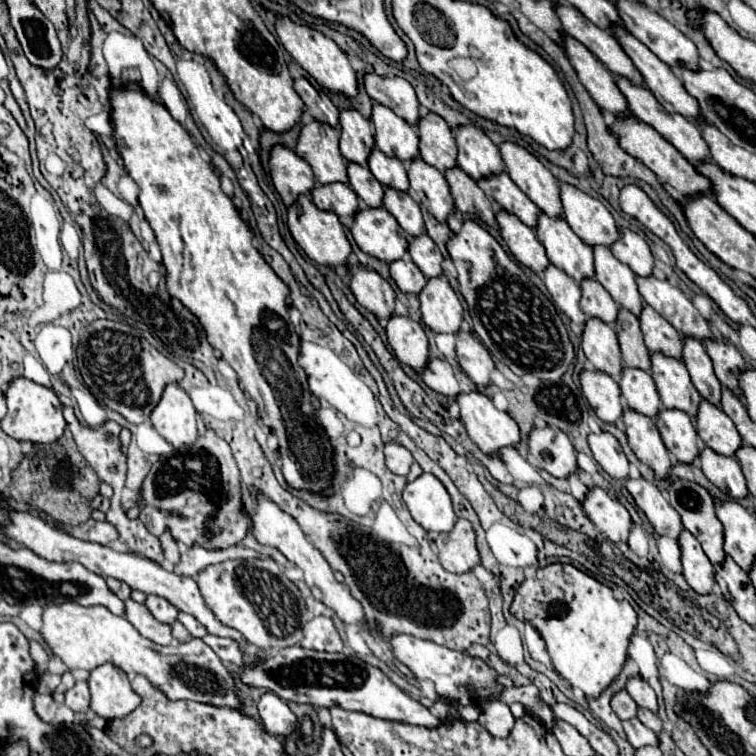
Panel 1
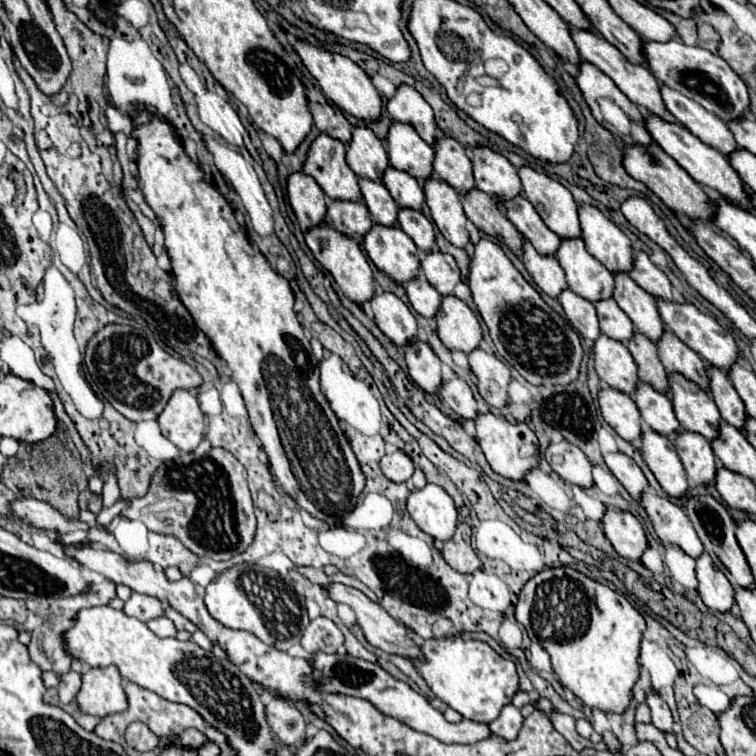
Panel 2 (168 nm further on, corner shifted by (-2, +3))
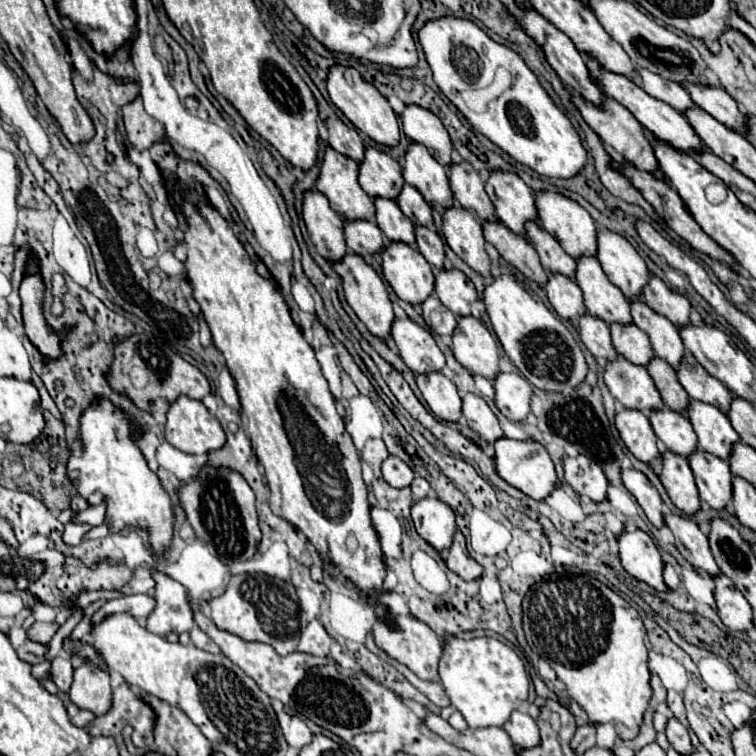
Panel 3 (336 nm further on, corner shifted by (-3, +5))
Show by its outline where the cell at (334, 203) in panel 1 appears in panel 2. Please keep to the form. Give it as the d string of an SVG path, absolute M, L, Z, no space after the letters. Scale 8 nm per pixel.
M331 200L327 204L325 222L337 232L357 240L361 240L373 226L371 214L363 202L341 202L341 200Z

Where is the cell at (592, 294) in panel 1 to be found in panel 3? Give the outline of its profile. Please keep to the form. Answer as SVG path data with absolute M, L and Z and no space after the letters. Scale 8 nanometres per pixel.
M612 322L610 334L612 334L614 348L618 350L620 356L624 356L630 362L640 364L640 366L646 366L652 360L654 350L650 346L650 340L648 340L646 332L642 332L634 322L630 322L626 326L622 326L620 322Z

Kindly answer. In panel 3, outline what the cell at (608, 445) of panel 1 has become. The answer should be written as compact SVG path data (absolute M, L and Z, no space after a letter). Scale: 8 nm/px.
M634 468L622 470L622 482L632 492L632 496L638 500L638 504L644 510L644 514L648 516L648 520L656 528L662 528L662 524L664 524L662 498L658 494L658 490L654 488L654 484L646 478L646 474L642 474L640 470L634 470Z

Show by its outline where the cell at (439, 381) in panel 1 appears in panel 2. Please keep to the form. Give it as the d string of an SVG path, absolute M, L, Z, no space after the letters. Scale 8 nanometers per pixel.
M459 376L441 386L441 402L465 420L475 420L479 414L471 388Z

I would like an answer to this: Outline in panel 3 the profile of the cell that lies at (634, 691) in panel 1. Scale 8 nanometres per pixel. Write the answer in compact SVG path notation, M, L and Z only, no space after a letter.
M674 716L668 718L666 736L668 736L668 742L670 742L680 754L690 754L690 736L688 736L688 730L686 730Z

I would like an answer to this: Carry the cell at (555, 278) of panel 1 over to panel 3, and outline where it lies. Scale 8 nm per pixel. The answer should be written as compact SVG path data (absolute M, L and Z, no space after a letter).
M584 312L578 316L576 320L578 324L578 332L580 338L584 342L584 346L596 356L596 358L604 358L604 360L612 360L618 356L618 352L612 346L610 340L610 328L606 322L602 322L600 318L594 318L592 314Z

